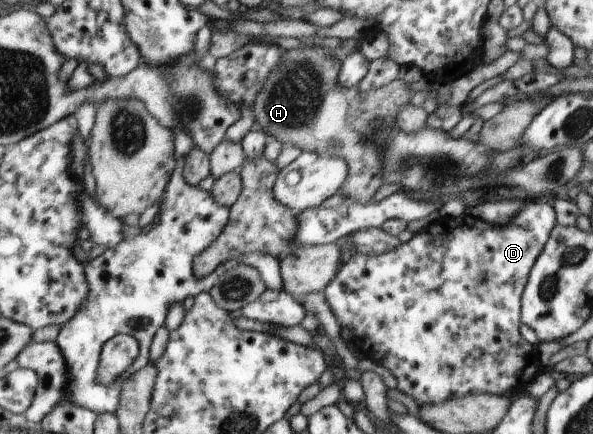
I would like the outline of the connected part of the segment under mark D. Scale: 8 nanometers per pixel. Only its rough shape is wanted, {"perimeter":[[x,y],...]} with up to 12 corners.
{"perimeter":[[434,216],[321,292],[418,406],[524,384],[556,224]]}

